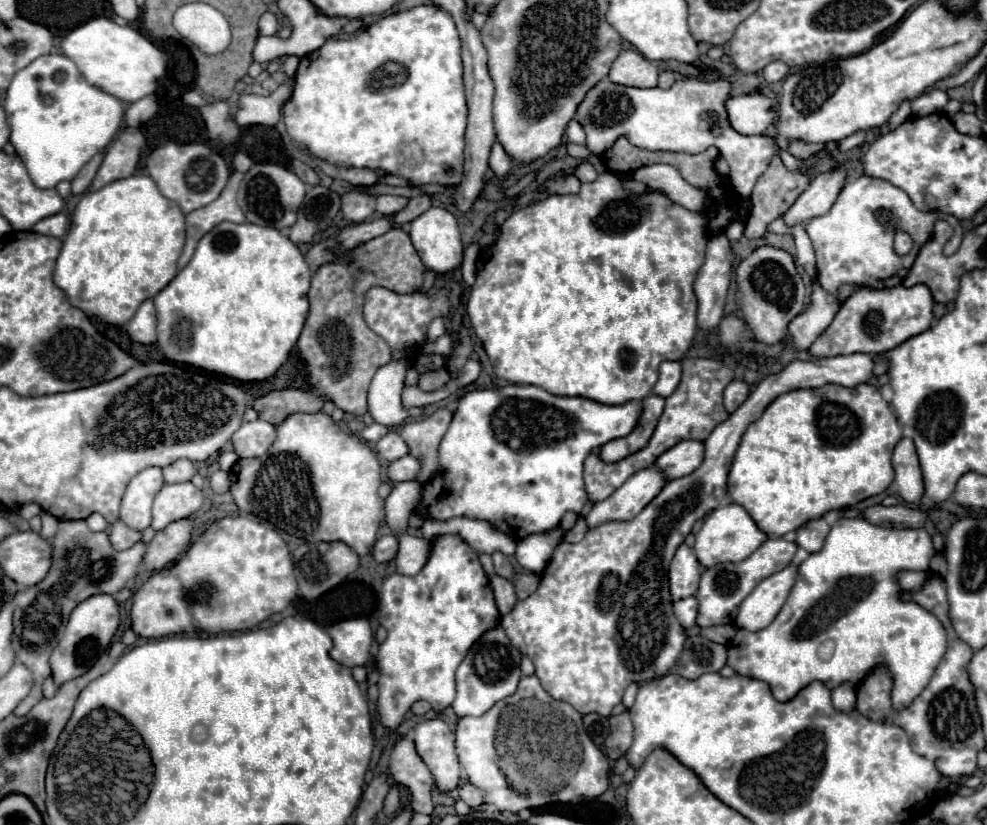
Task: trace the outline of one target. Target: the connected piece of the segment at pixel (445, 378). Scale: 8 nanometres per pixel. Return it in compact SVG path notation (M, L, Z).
M436 370L421 375L427 375L419 377L419 386L424 391L432 391L435 389L435 386L430 383L436 383L436 390L438 390L447 384L451 378L448 370Z

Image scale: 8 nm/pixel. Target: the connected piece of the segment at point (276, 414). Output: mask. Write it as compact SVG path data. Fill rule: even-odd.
M284 388L268 392L254 402L254 410L258 416L270 424L284 422L290 414L296 412L320 412L324 406L324 398L314 390L298 390Z

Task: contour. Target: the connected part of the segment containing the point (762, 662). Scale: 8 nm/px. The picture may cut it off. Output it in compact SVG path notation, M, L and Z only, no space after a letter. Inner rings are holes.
M840 518L826 536L824 548L818 554L810 554L808 560L800 564L798 580L772 624L760 632L738 630L738 634L730 640L728 666L740 676L766 682L772 690L772 696L780 702L786 702L794 698L802 686L808 686L814 680L826 682L828 688L834 688L842 682L856 684L858 678L870 674L870 670L874 670L878 664L886 664L894 678L894 706L908 706L926 688L938 662L942 660L946 652L946 632L934 614L914 602L900 600L902 590L896 582L896 574L900 570L928 570L930 558L934 554L936 550L932 546L932 538L924 528L892 530L870 524L862 518ZM848 602L852 602L856 610L850 610ZM840 616L846 618L840 622L840 628L836 628Z

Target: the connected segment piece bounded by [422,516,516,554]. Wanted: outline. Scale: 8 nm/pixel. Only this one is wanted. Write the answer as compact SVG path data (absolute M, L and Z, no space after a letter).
M458 516L450 520L426 518L422 524L422 534L428 542L432 542L438 534L458 534L478 554L492 554L494 550L500 550L504 554L514 554L516 548L516 542L504 532L500 532L498 528L494 528L490 522L474 520L466 516Z

